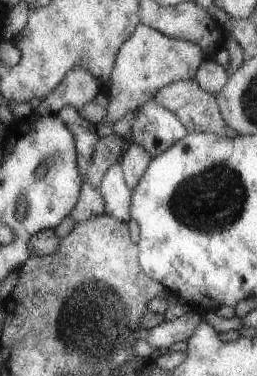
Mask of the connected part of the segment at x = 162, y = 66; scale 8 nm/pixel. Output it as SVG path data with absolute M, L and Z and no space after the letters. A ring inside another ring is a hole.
M138 25L119 48L109 76L110 98L106 116L110 118L110 124L125 120L129 112L135 112L139 106L153 99L163 86L193 79L205 59L198 44L162 34L146 25Z

